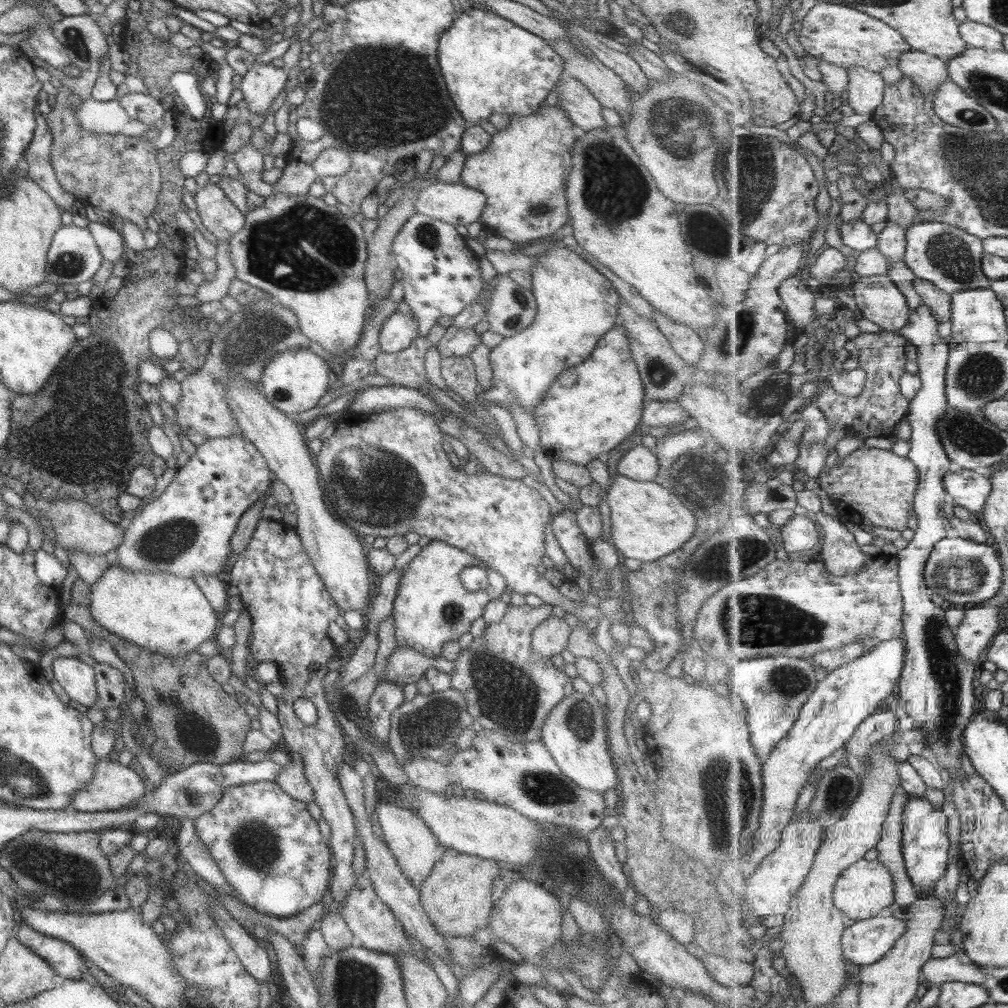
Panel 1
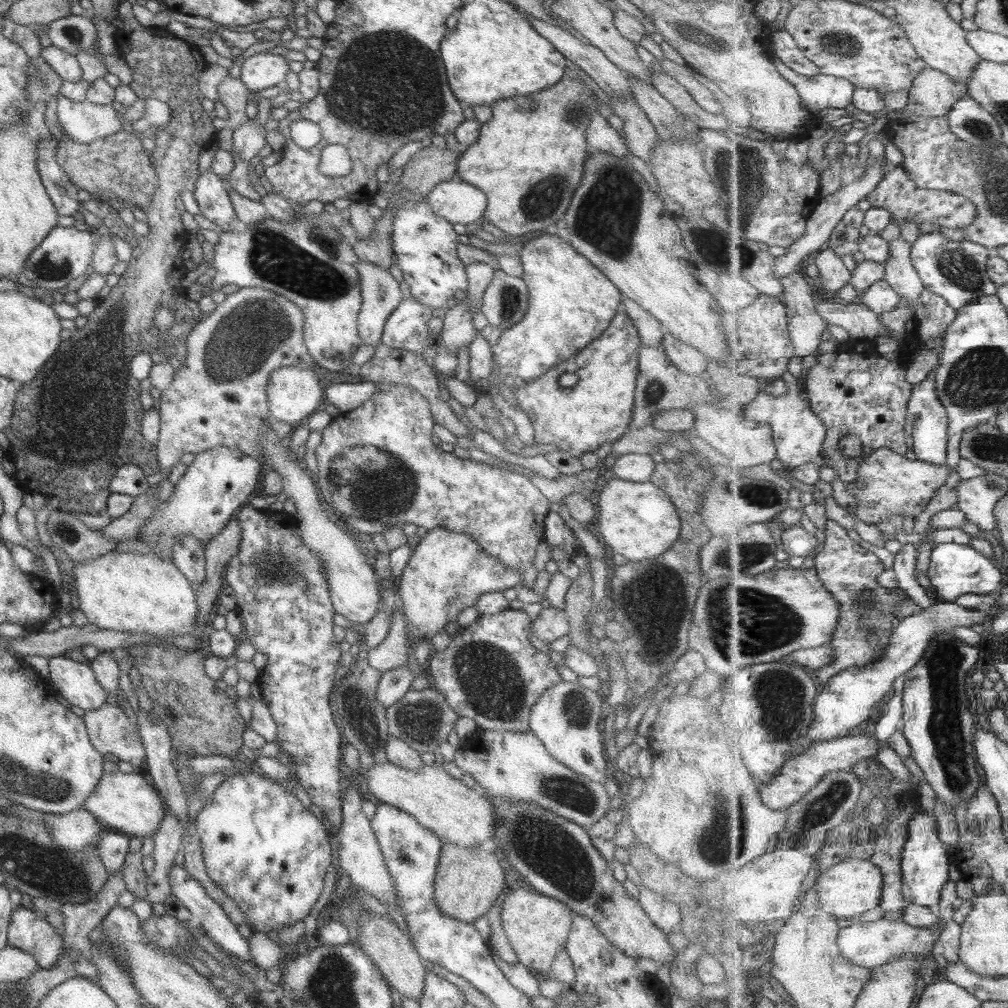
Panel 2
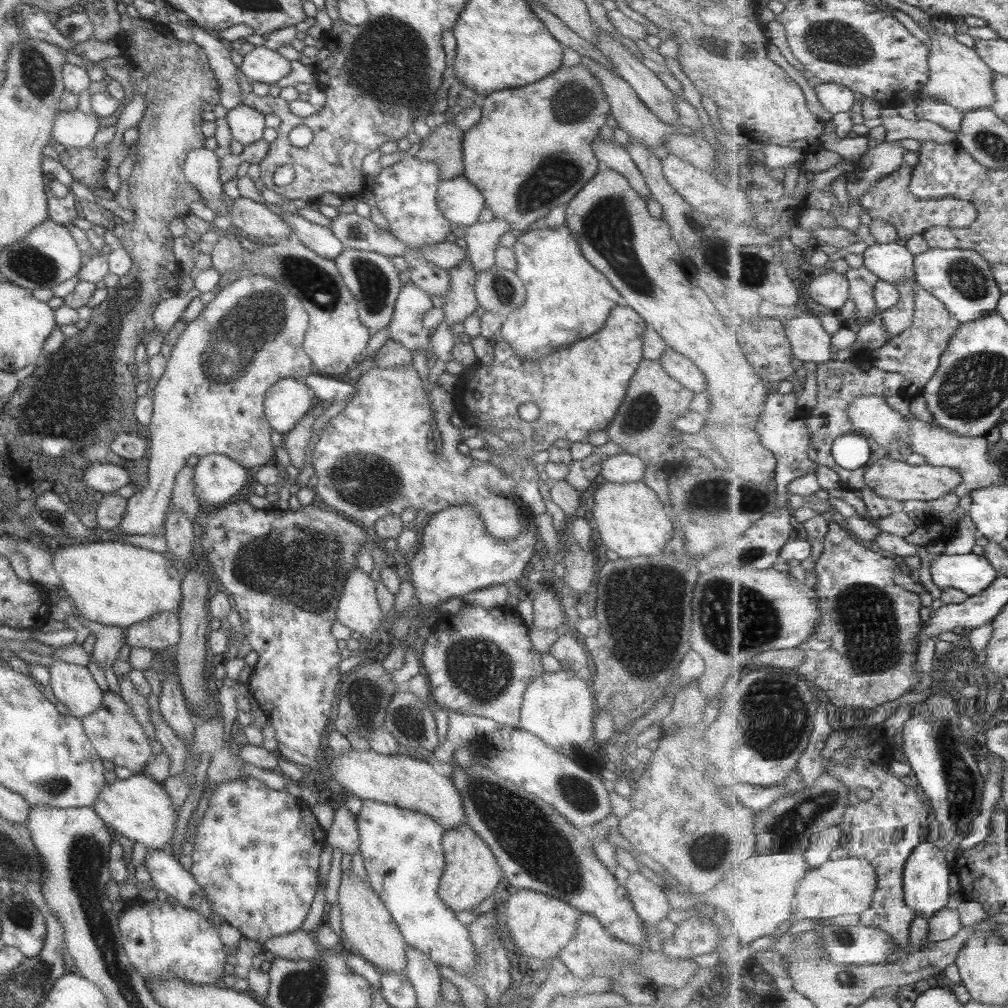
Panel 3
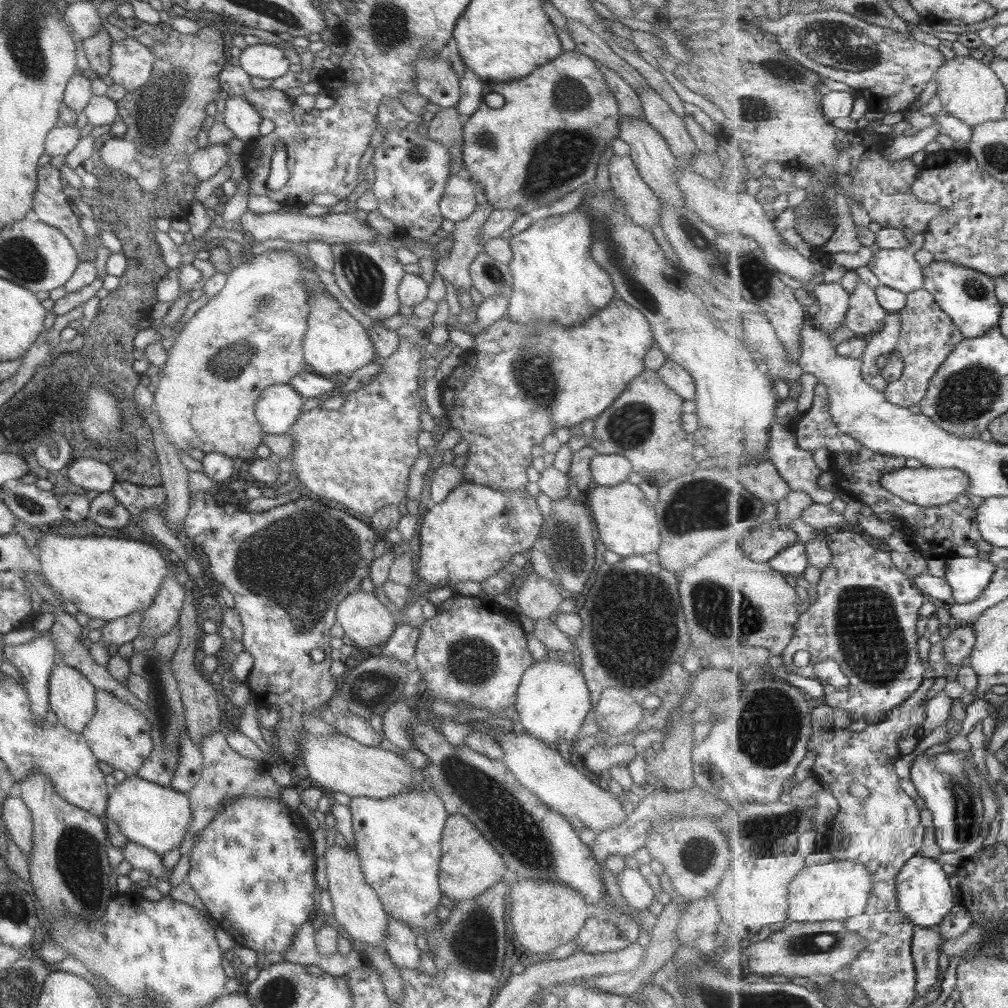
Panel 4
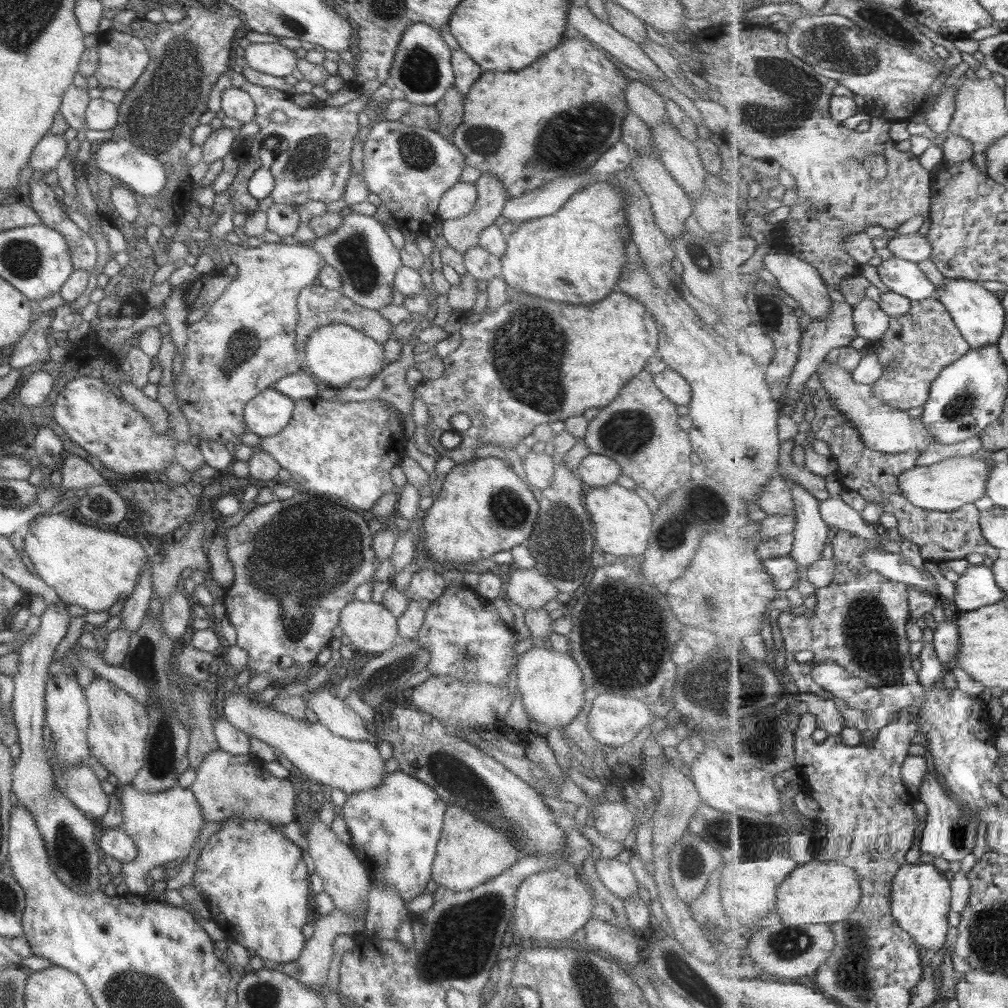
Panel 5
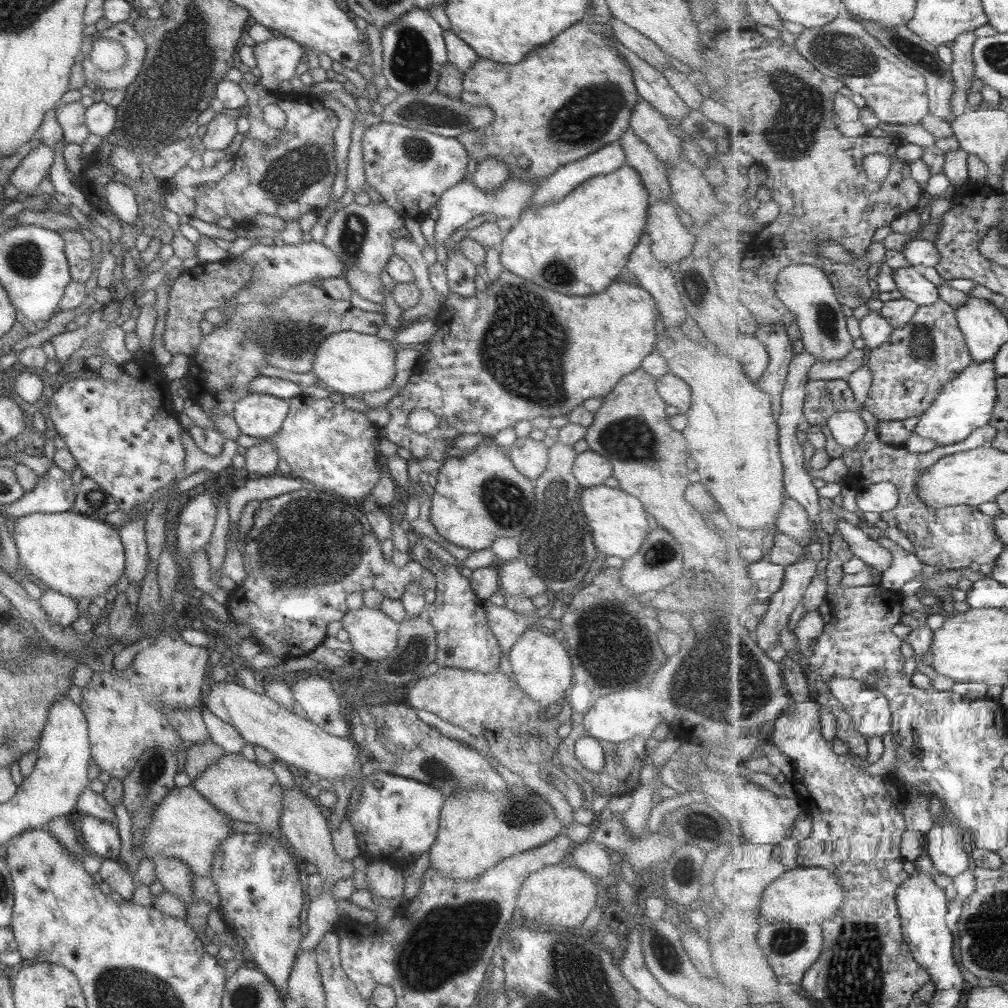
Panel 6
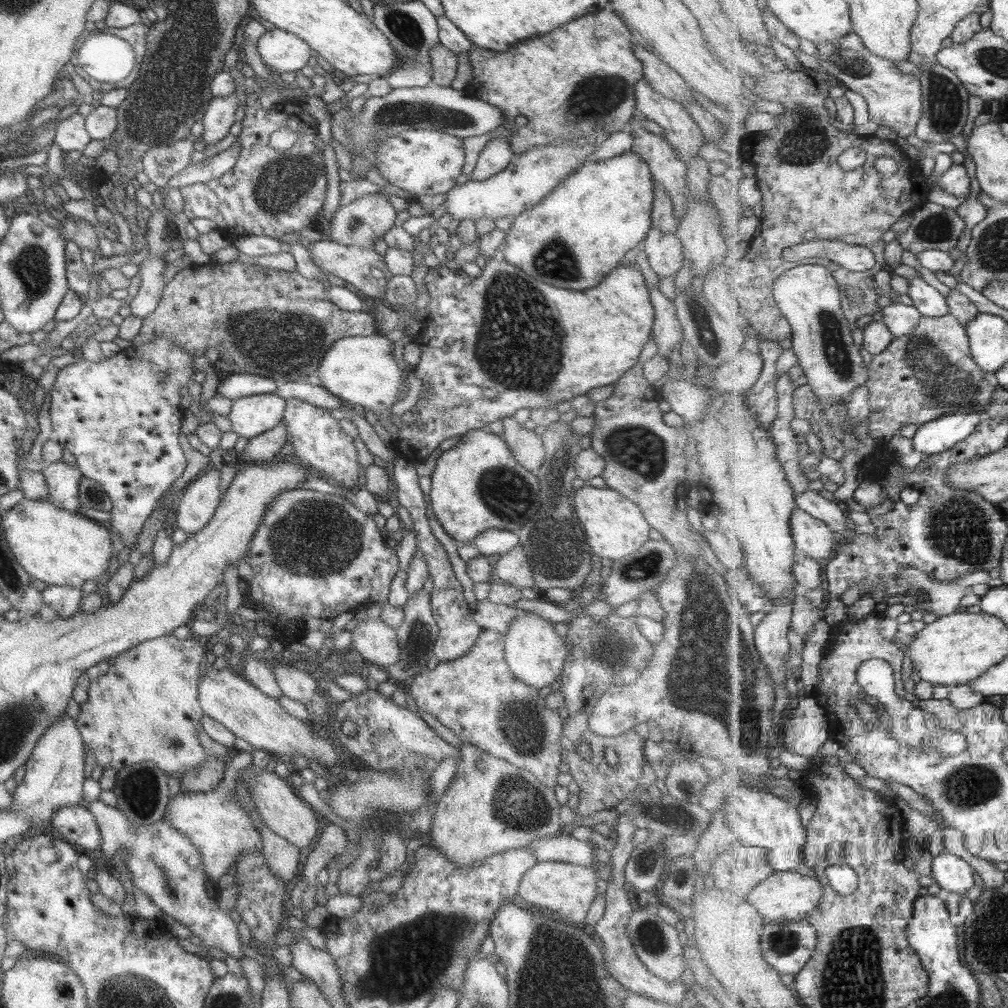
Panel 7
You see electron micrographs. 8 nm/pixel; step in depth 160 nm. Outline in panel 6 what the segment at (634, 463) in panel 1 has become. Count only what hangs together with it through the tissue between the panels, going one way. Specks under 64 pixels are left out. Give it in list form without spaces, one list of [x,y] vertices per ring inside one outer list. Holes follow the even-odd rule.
[[[591,450],[576,454],[572,462],[572,475],[581,488],[603,485],[611,473],[611,463]]]

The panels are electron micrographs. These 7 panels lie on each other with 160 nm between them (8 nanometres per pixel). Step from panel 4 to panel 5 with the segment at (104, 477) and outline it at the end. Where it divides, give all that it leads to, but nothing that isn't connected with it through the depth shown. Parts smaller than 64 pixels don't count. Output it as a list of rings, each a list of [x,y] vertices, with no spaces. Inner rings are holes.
[[[68,455],[64,458],[60,469],[60,488],[66,490],[85,489],[90,486],[103,486],[105,478],[101,477],[91,464],[77,455]]]

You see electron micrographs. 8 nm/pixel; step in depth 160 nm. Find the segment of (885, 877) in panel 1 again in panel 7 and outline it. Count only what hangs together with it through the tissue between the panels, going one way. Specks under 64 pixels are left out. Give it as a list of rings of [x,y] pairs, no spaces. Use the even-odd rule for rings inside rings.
[[[776,871],[773,876],[758,884],[746,900],[765,918],[766,923],[777,921],[805,921],[811,912],[822,904],[825,885],[814,875],[796,871]]]

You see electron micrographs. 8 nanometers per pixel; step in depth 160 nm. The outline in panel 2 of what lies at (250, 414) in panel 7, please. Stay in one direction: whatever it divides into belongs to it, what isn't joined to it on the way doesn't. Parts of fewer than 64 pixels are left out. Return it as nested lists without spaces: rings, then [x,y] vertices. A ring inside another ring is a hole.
[[[290,366],[271,372],[266,382],[266,405],[271,420],[283,424],[300,424],[318,408],[323,388],[312,370]]]

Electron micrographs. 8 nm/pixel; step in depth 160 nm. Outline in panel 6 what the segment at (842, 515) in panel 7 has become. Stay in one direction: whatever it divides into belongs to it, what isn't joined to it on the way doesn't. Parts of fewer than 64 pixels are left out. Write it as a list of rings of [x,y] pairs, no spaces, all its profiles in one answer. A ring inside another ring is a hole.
[[[842,517],[836,518],[836,521],[836,532],[841,532],[846,538],[854,556],[876,571],[880,571],[881,574],[891,569],[895,558],[890,550],[881,546],[878,540],[869,538],[857,525],[850,524]]]

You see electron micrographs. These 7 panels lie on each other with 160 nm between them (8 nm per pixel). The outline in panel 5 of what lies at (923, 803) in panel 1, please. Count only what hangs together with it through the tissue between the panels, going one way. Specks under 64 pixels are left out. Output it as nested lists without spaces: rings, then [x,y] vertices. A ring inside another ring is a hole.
[[[905,863],[893,880],[892,914],[899,926],[914,936],[919,948],[934,953],[945,944],[952,911],[952,886],[944,872],[931,863]]]

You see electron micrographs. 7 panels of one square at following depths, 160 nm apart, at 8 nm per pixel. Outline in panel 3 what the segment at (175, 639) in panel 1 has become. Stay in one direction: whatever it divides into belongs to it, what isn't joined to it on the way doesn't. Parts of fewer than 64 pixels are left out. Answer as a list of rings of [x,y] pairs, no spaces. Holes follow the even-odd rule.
[[[102,541],[87,544],[53,545],[51,568],[61,581],[61,588],[73,600],[75,614],[89,622],[103,626],[127,628],[143,622],[160,612],[177,613],[181,600],[180,582],[182,576],[172,566],[173,560],[166,554],[149,552],[120,542]]]

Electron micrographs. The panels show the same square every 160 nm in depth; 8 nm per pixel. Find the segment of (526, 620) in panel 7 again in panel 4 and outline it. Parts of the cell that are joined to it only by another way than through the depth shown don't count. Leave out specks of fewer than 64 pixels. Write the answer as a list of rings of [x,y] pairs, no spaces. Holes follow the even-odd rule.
[[[548,657],[543,661],[534,661],[521,675],[514,706],[517,712],[514,721],[518,730],[555,747],[559,742],[575,740],[591,702],[582,674],[573,663]]]

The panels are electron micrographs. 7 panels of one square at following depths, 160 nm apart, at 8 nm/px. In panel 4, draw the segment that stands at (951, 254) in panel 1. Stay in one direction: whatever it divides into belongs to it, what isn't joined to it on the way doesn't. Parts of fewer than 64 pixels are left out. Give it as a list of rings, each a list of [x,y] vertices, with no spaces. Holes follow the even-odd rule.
[[[933,261],[925,268],[926,290],[962,330],[965,338],[976,338],[1000,326],[1003,304],[996,293],[996,278],[957,263]]]

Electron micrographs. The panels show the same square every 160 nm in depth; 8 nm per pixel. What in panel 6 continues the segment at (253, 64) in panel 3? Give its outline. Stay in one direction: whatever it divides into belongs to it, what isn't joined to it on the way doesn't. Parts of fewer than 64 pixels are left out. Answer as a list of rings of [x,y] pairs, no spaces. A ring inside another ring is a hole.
[[[285,36],[252,46],[257,84],[265,92],[279,94],[279,84],[295,76],[295,66],[305,61],[305,48]]]

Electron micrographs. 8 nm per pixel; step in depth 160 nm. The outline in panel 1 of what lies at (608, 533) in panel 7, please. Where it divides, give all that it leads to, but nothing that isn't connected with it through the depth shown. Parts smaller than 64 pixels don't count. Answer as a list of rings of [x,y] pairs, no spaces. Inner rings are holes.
[[[615,475],[604,496],[610,510],[606,528],[611,544],[621,558],[633,558],[640,563],[651,563],[681,548],[695,532],[692,512],[666,488],[655,481],[639,482]]]

